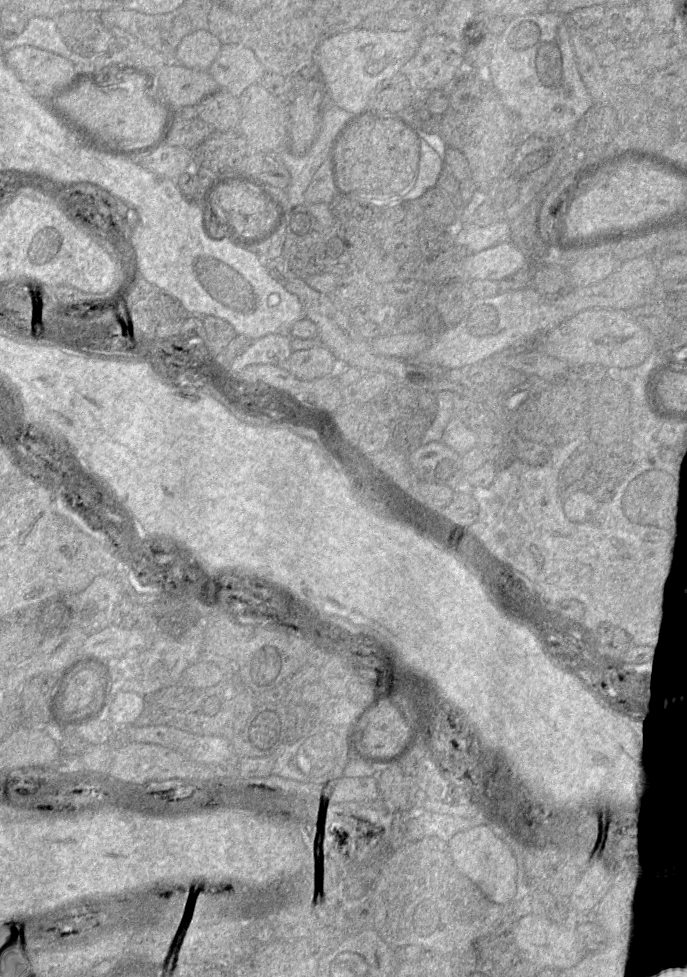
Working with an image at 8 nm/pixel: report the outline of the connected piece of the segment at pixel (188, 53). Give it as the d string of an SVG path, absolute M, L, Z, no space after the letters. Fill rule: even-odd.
M207 30L185 35L174 53L174 61L194 70L208 70L221 49L221 42Z

